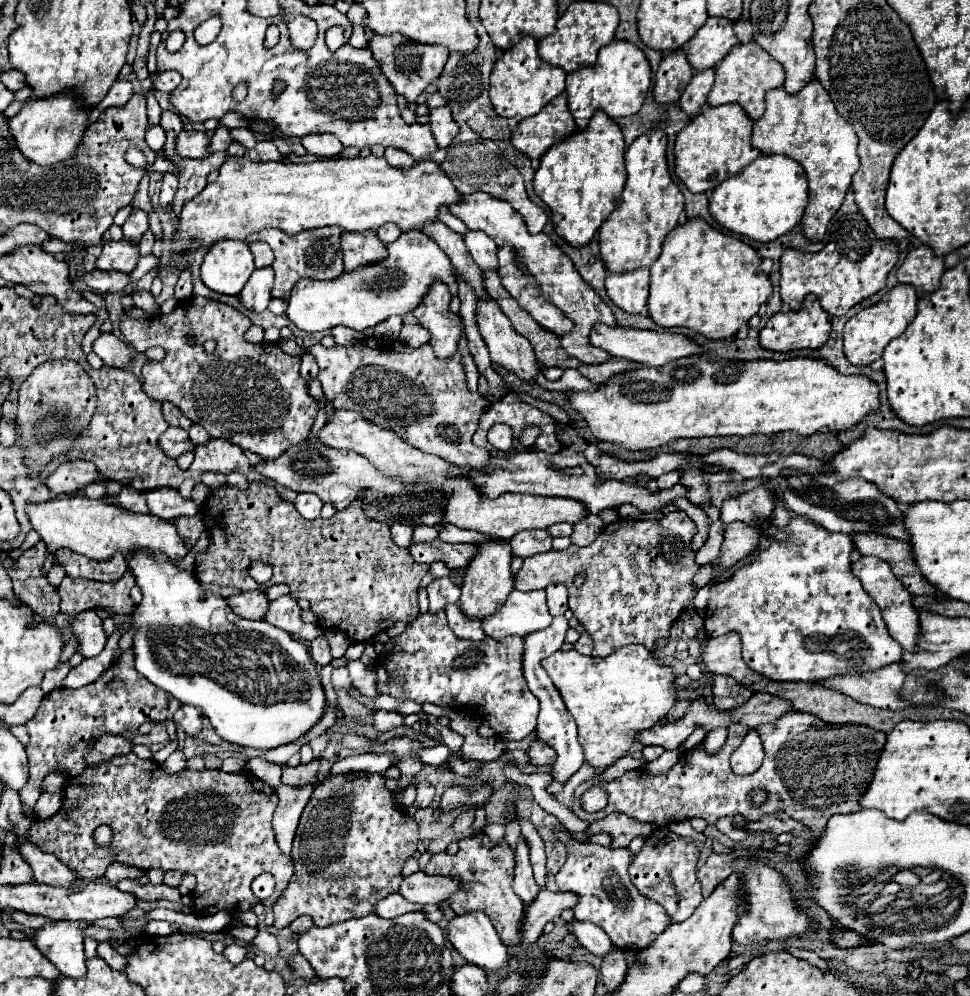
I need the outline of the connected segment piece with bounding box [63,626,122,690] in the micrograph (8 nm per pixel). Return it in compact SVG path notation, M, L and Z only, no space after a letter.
M119 626L115 632L109 636L103 652L95 658L85 658L77 668L71 668L67 678L63 680L63 688L80 688L89 682L95 682L111 666L111 658L117 650L119 636L122 636L122 628Z

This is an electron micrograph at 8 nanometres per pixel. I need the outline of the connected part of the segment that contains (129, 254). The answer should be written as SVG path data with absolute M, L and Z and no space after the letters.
M119 240L119 242L105 242L103 244L103 252L97 258L97 268L99 270L117 270L117 272L131 272L137 264L139 252L135 248L135 244L129 244L127 240Z

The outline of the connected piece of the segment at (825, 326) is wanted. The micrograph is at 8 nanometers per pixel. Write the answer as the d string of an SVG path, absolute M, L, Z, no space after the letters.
M807 296L803 302L803 308L799 312L779 312L775 314L767 326L759 334L761 348L773 350L773 352L789 352L789 350L801 350L801 348L811 348L817 350L821 348L831 332L831 318L829 314L819 306L817 296Z

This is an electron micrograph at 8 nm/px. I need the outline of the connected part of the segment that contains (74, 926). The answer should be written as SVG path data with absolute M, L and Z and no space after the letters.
M65 920L45 924L35 932L33 944L59 968L59 972L69 978L81 978L87 970L83 954L83 932L89 926L89 920Z

